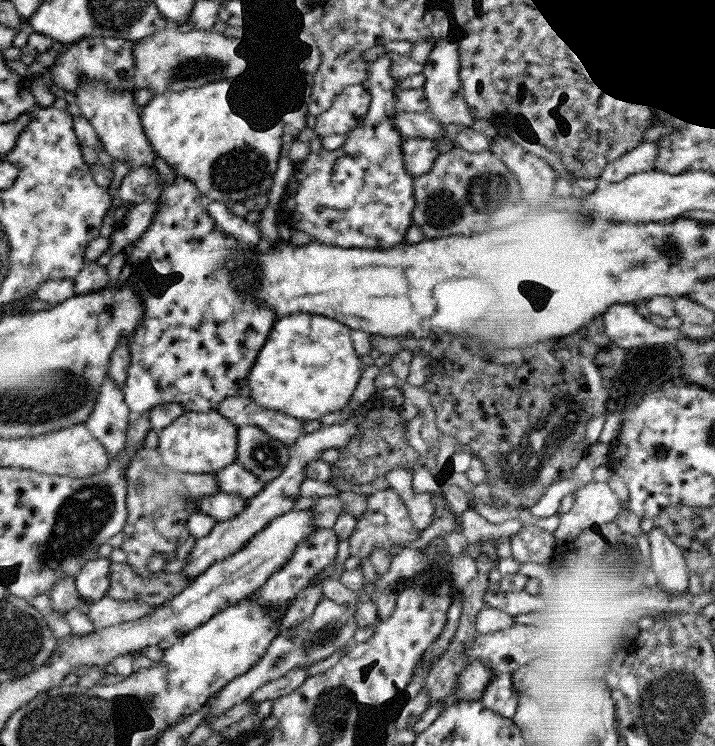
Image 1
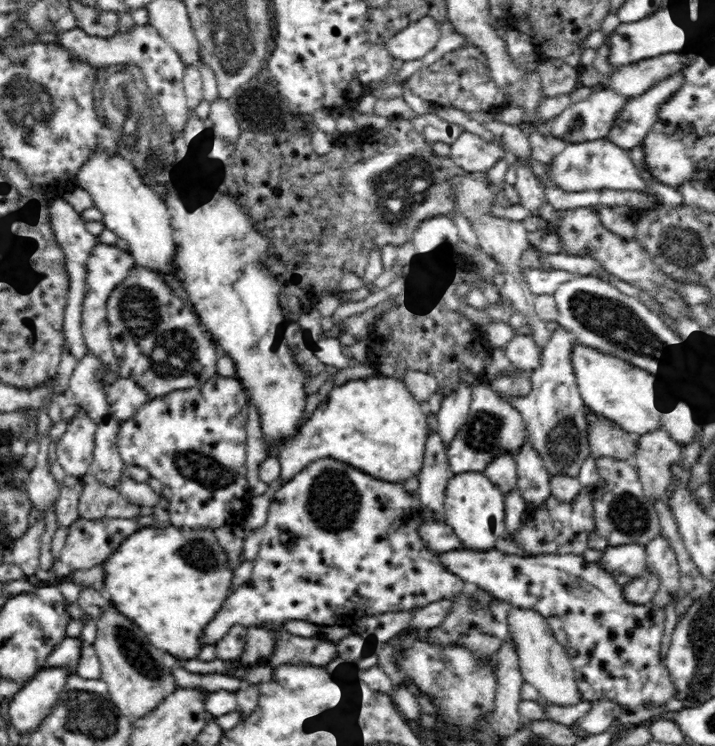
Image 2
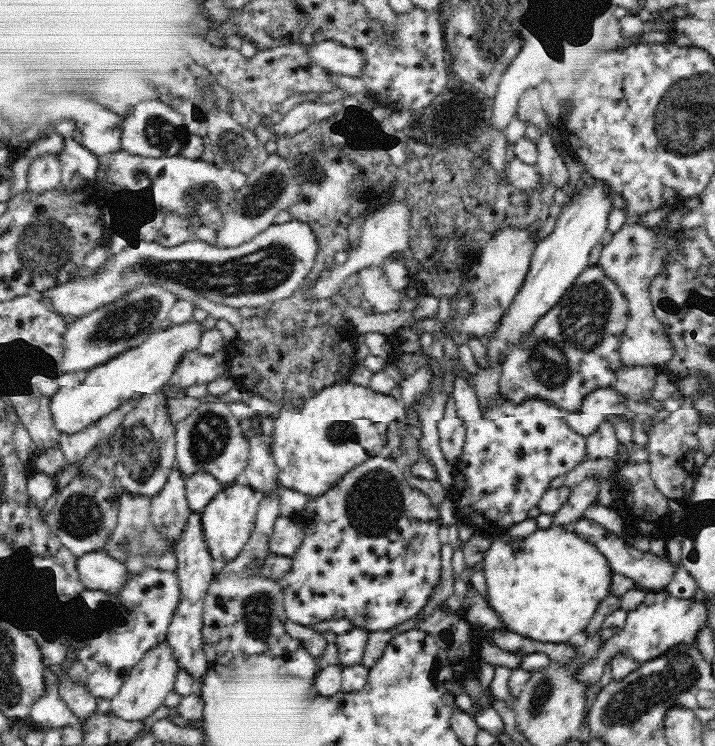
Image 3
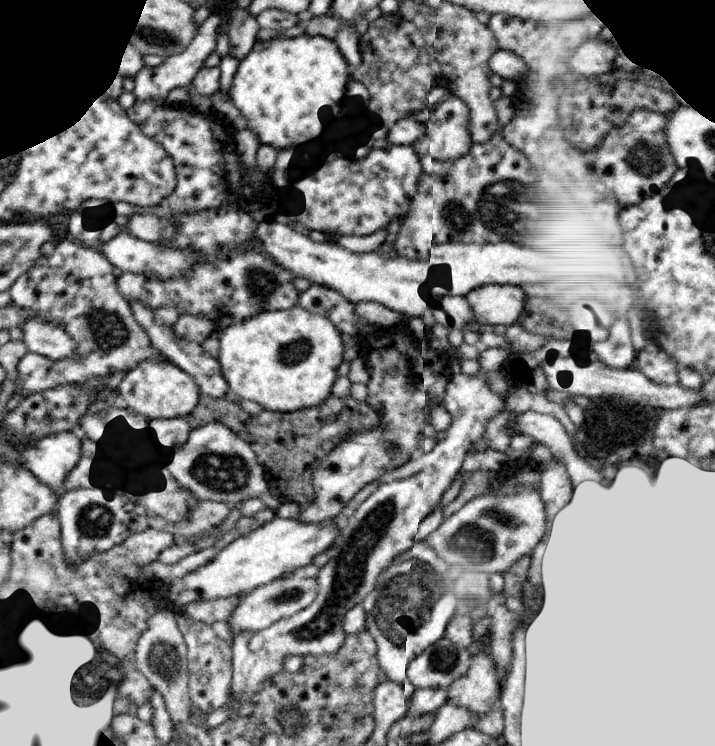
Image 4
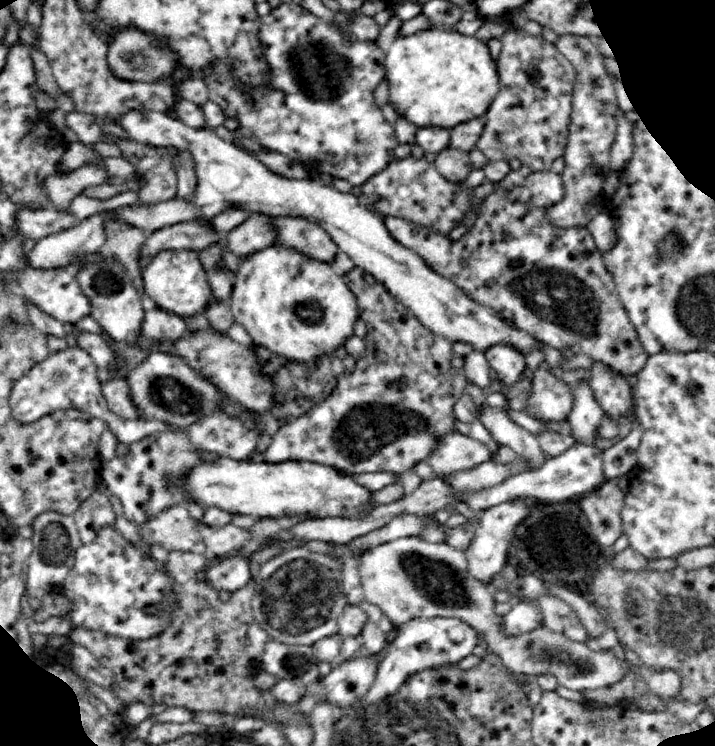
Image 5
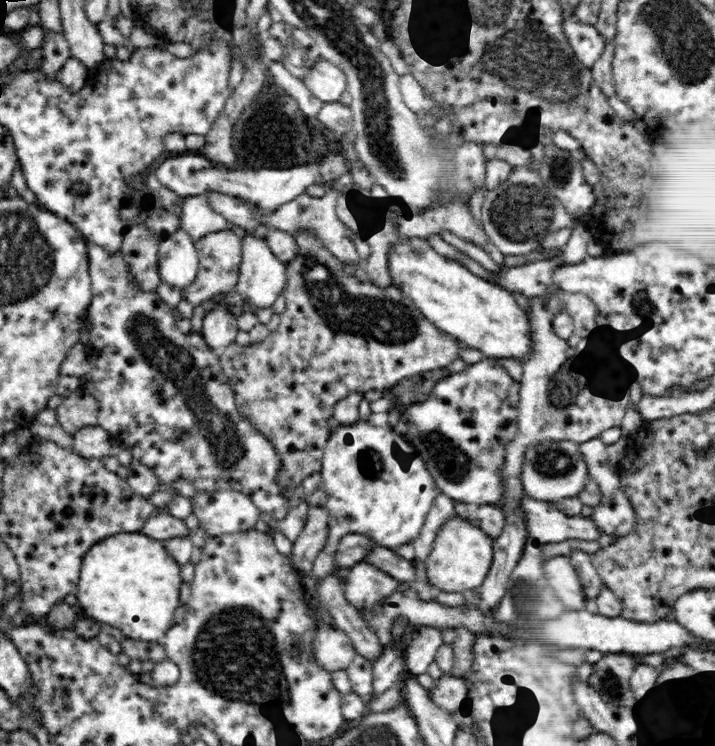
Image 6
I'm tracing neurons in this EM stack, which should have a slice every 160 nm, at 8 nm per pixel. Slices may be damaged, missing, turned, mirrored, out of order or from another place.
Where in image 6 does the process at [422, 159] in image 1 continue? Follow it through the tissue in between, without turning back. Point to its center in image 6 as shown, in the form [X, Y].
[93, 443]

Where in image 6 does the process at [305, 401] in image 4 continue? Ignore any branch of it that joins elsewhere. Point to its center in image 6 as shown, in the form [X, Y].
[377, 487]

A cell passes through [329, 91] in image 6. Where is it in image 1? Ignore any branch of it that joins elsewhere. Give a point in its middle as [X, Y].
[667, 563]

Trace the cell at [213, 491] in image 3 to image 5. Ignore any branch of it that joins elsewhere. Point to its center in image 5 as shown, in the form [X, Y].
[158, 325]

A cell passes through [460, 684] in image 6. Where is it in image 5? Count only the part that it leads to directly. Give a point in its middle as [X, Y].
[60, 190]

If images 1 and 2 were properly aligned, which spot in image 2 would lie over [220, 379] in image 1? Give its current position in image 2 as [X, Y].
[409, 501]

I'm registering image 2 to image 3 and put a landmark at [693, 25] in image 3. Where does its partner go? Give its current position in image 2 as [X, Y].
[31, 25]

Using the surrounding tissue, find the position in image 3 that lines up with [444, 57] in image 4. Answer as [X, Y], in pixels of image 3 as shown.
[652, 467]

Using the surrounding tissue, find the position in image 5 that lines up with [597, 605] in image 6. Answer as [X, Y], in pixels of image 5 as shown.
[33, 296]

